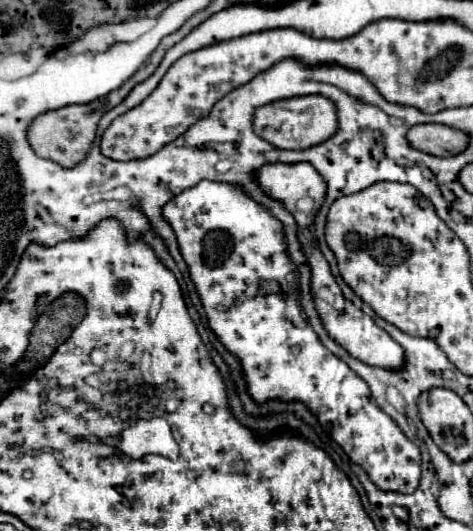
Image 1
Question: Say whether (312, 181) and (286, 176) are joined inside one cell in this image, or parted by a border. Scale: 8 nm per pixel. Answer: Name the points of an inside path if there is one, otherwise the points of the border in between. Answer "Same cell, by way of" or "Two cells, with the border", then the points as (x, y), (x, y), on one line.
Same cell, by way of (299, 180)

